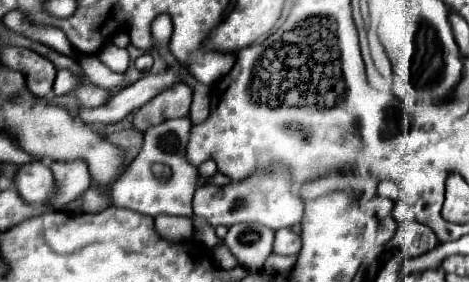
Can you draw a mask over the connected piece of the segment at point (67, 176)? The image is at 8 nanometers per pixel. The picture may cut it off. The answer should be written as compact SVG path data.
M83 159L51 161L49 167L51 167L51 171L55 175L55 183L57 183L57 195L49 203L55 211L61 211L67 203L71 203L91 185L91 175L89 175L87 163Z

